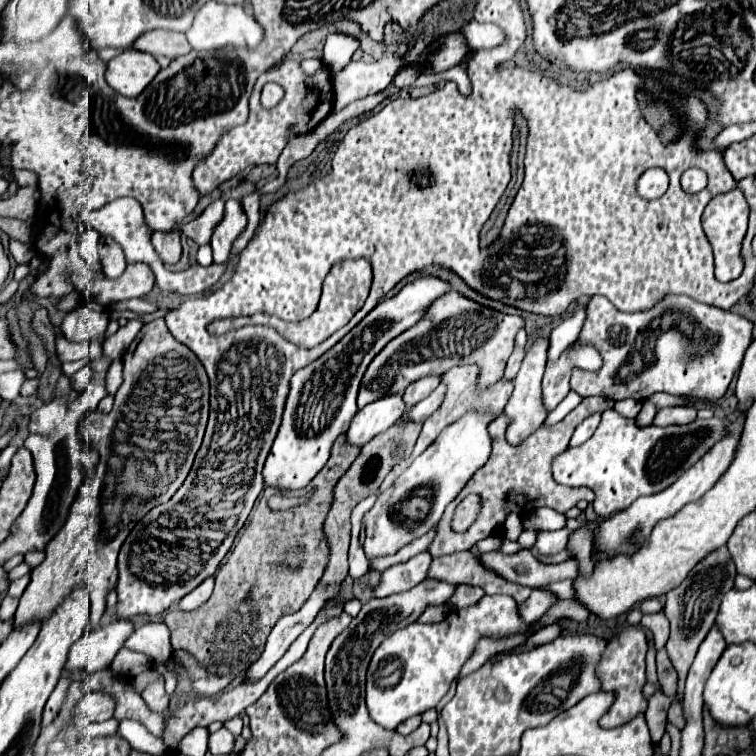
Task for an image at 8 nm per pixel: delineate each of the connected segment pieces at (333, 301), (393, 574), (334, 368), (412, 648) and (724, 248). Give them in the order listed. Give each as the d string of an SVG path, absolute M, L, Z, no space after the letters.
M344 259L338 261L330 273L326 275L324 283L322 283L322 299L318 303L318 309L302 319L302 321L282 321L274 315L266 315L266 313L256 313L256 315L248 315L248 317L234 317L234 319L216 319L214 323L210 323L208 331L214 335L226 333L230 329L236 327L244 327L244 325L270 325L274 329L280 331L280 335L284 335L288 341L292 341L294 345L302 345L302 347L316 347L320 345L324 339L328 339L334 331L338 331L340 327L344 327L348 323L350 317L354 317L354 313L364 305L366 295L370 293L372 287L372 267L370 267L370 259Z
M422 551L420 555L412 557L408 563L400 563L400 565L390 567L388 571L382 573L378 587L372 591L372 597L382 599L382 597L402 593L406 589L416 587L422 579L426 579L430 561L432 561L432 557L426 551Z
M436 277L416 279L414 283L406 285L398 295L380 301L374 311L370 311L364 321L358 323L350 331L350 335L338 341L330 351L326 351L322 357L294 373L284 405L282 425L264 465L266 485L286 491L304 489L318 475L318 471L326 465L330 457L332 443L338 435L348 431L348 425L358 411L356 397L360 381L370 361L396 335L404 333L408 327L418 323L430 303L448 291L450 285Z
M486 595L472 607L452 609L442 623L412 623L392 633L376 649L368 667L366 705L370 719L380 727L394 731L402 721L434 709L448 693L452 679L460 673L482 635L500 639L532 629L536 627L520 619L518 603L510 599L510 595Z
M732 189L724 195L718 195L706 205L702 215L702 227L714 251L714 275L718 281L732 281L744 269L742 259L742 240L748 229L748 203L742 189Z

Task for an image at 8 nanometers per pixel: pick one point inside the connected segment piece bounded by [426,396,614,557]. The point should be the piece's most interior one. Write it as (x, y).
(512, 470)

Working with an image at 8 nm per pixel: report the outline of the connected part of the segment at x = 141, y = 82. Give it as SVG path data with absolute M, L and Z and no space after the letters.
M126 49L106 65L106 83L122 97L138 97L144 87L156 77L160 65L156 59L142 51Z

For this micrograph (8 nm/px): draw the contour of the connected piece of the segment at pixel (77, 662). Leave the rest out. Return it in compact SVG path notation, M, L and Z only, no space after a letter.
M114 621L108 627L86 631L72 647L68 653L66 661L66 671L86 671L86 673L96 673L100 669L106 669L114 655L120 651L124 641L130 637L134 631L132 621Z

